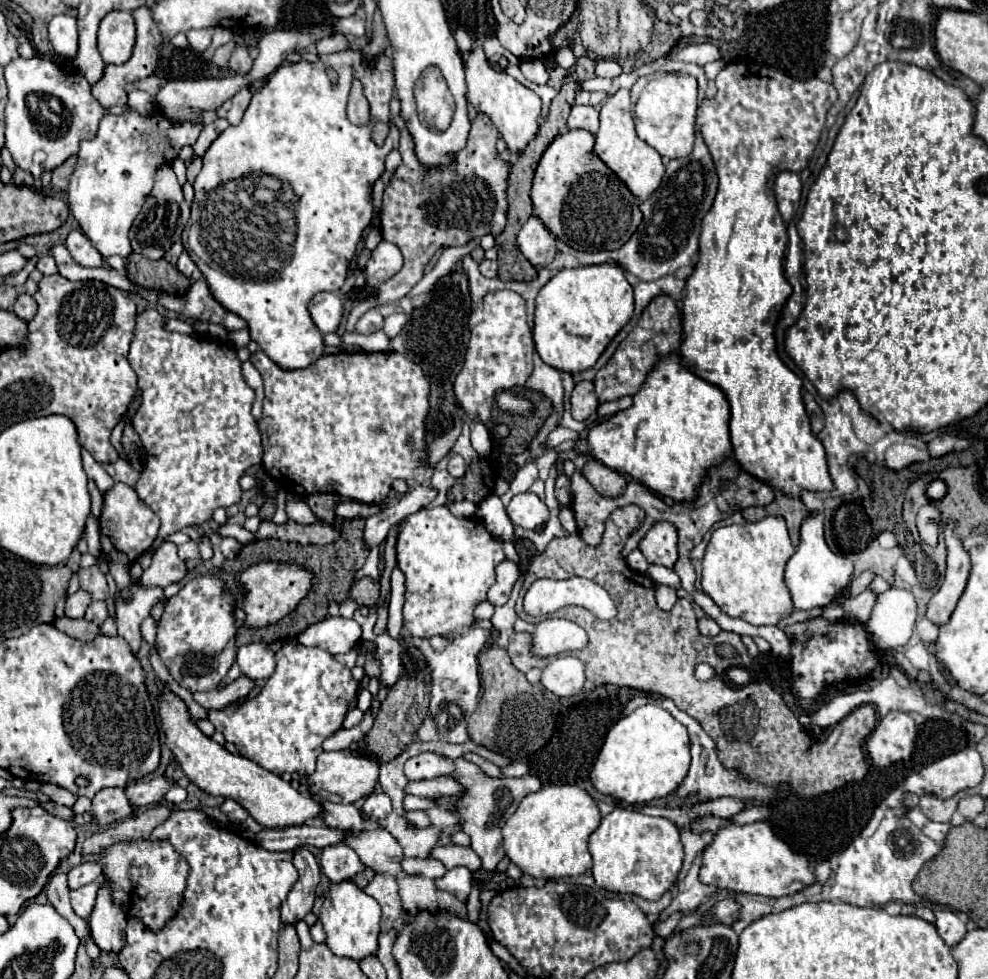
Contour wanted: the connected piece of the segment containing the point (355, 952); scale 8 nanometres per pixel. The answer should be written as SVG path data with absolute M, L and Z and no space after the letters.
M351 880L329 886L329 894L319 914L319 920L327 934L329 950L337 956L351 958L355 962L361 962L361 958L369 958L369 954L373 956L377 954L379 918L381 918L379 904L371 896L363 894Z

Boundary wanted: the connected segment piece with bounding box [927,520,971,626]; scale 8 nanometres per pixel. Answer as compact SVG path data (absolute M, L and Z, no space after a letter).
M957 520L943 522L943 536L947 544L947 574L939 592L931 598L927 608L927 618L933 620L937 626L949 620L951 612L957 606L957 600L965 590L971 570L969 552L963 548L959 536L955 534L955 528L957 528Z

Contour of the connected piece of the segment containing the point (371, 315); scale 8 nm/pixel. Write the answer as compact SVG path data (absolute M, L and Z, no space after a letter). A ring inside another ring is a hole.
M371 308L361 316L361 320L355 326L355 332L357 334L373 334L373 332L377 332L381 328L383 328L383 316L381 316L381 312L377 308Z

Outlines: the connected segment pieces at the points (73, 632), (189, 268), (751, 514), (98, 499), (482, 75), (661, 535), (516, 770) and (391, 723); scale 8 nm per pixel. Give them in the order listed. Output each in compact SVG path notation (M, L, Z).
M59 616L55 618L53 622L61 632L69 634L71 638L77 638L77 640L83 640L83 642L89 642L93 640L95 636L101 634L99 626L95 622L87 622L85 618L67 618L67 616Z
M183 252L183 254L179 256L177 268L179 268L179 272L183 272L191 282L195 282L195 280L203 280L203 274L201 274L201 272L199 272L199 268L193 264L193 260L189 258L189 254L187 254L187 252Z
M777 496L769 506L761 506L761 508L751 506L751 508L745 508L741 514L747 522L759 522L761 518L767 518L767 516L783 516L785 522L787 522L787 528L789 528L791 542L797 546L801 524L803 524L803 520L807 518L809 512L805 510L805 506L799 498Z
M92 480L88 481L88 490L91 496L91 514L95 518L99 518L101 510L103 510L103 496L99 494L99 490L97 490L97 486Z
M473 48L469 52L469 58L465 62L465 74L467 74L467 100L477 108L477 112L485 112L493 124L499 128L501 138L507 142L507 148L511 152L523 152L523 148L529 144L529 140L535 138L541 118L541 98L519 84L515 78L511 78L505 72L495 70L483 48Z
M657 522L639 542L639 550L651 564L671 568L677 560L677 530L671 522Z
M513 762L511 766L503 768L501 772L503 772L505 776L511 776L511 778L521 778L521 776L531 774L531 772L529 772L529 768L527 768L527 764L523 764L523 762Z
M419 664L419 668L421 668L421 672L417 678L405 676L389 688L387 700L381 704L381 710L375 718L373 728L363 738L363 744L365 744L363 750L381 764L391 762L401 750L405 750L405 746L409 746L409 742L415 740L415 732L419 730L421 722L425 720L425 714L429 708L429 678L421 664Z

